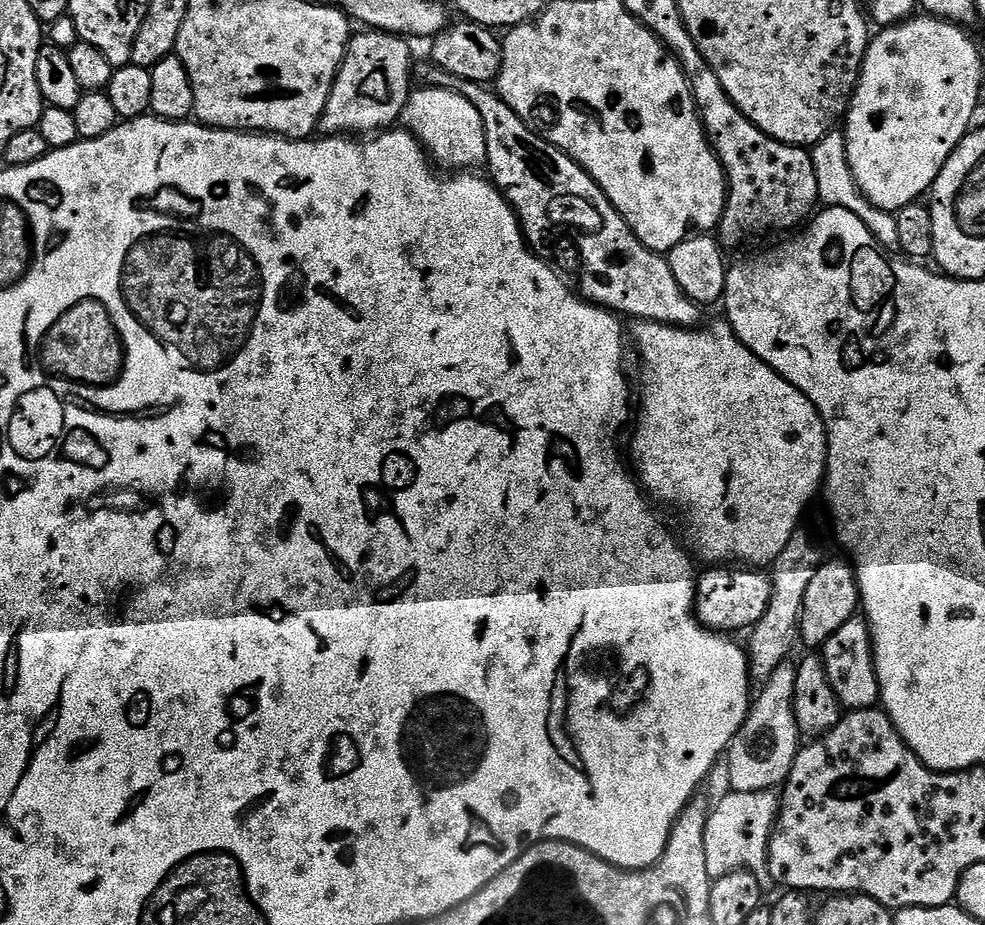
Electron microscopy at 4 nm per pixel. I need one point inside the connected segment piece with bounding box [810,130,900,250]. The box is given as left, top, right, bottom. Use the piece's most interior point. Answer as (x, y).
(837, 186)

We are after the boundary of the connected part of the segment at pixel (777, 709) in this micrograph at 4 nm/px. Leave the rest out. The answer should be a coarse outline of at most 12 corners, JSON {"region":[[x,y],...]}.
{"region":[[796,669],[763,681],[728,745],[734,792],[776,790],[802,747]]}

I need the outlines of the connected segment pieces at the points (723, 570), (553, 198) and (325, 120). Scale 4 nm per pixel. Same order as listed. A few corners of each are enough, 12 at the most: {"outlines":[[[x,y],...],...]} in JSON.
{"outlines":[[[712,566],[696,585],[696,619],[712,632],[751,630],[772,577]],[[491,87],[478,110],[487,175],[583,299],[694,328],[701,305],[586,170]],[[403,36],[348,41],[319,131],[376,134],[413,91]]]}

